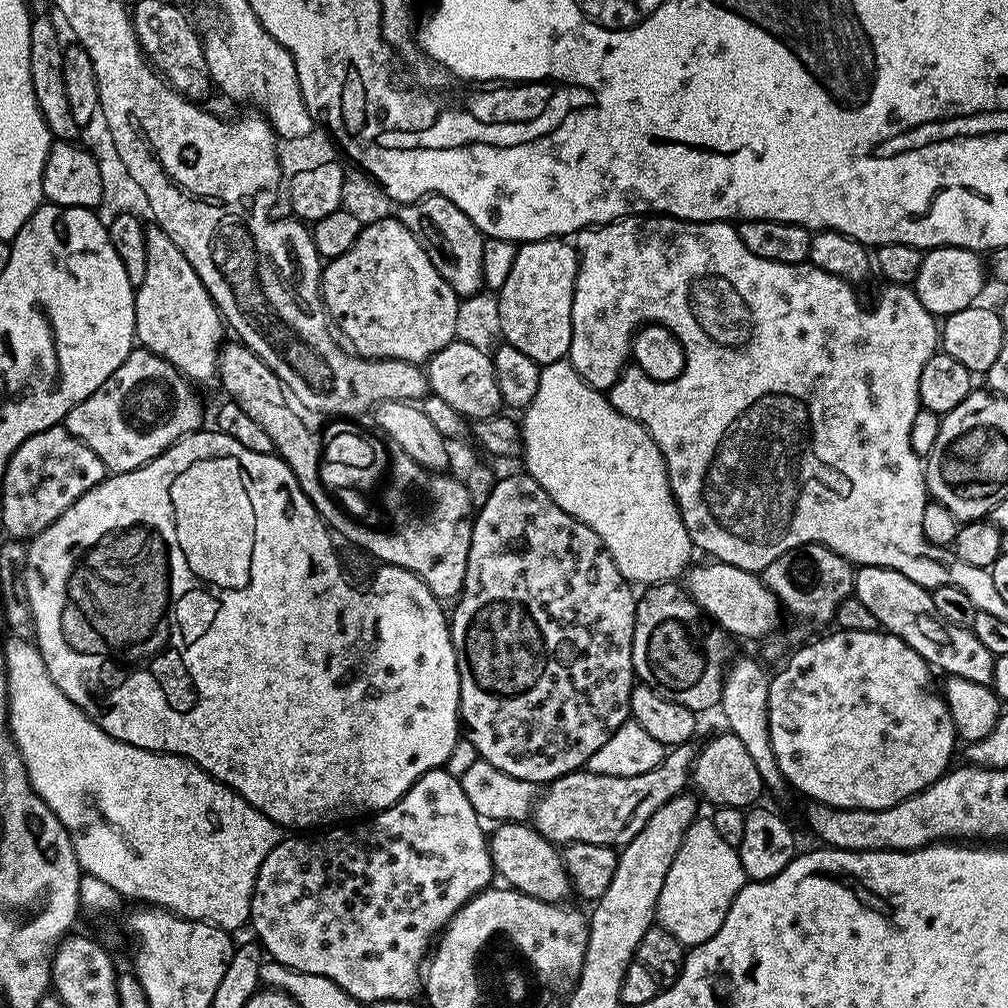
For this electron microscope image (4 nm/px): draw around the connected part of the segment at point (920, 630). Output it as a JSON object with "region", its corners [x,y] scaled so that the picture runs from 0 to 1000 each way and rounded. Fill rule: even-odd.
{"region":[[[858,560],[848,564],[849,578],[847,590],[867,613],[871,613],[873,623],[893,631],[899,641],[906,643],[922,661],[931,662],[940,671],[962,673],[962,677],[983,680],[984,660],[986,652],[974,637],[965,629],[963,623],[946,621],[938,617],[927,605],[927,597],[922,584],[911,581],[911,577],[903,577],[899,569],[891,569],[891,565],[883,565],[875,562]]]}

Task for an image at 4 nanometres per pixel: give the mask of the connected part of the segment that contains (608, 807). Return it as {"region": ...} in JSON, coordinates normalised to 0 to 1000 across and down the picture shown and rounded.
{"region":[[[684,736],[664,741],[657,756],[641,768],[602,770],[576,764],[549,774],[535,787],[526,811],[527,820],[553,839],[569,835],[589,835],[604,839],[624,837],[645,815],[649,804],[661,800],[684,781],[687,760],[690,757],[691,739]]]}

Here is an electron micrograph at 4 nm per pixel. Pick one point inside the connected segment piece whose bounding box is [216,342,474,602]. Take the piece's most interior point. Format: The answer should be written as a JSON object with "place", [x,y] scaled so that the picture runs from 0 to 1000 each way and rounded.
{"place":[433,540]}

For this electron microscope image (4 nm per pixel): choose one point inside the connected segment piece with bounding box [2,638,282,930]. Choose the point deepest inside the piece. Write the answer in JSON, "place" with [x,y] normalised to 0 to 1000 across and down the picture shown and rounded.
{"place":[152,818]}

